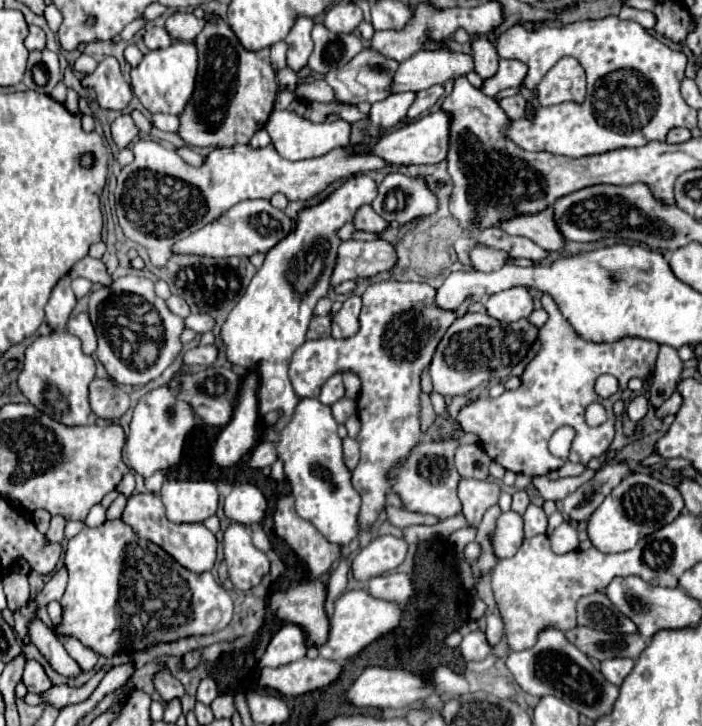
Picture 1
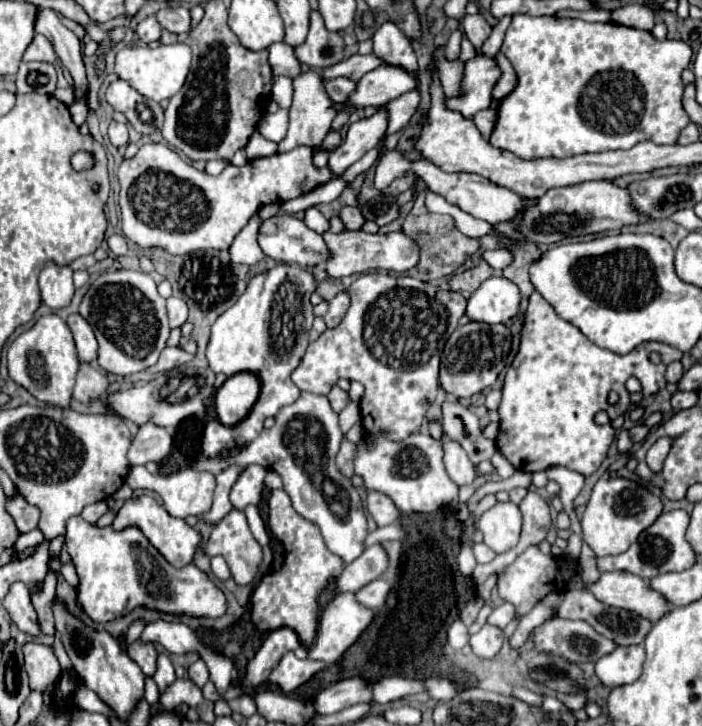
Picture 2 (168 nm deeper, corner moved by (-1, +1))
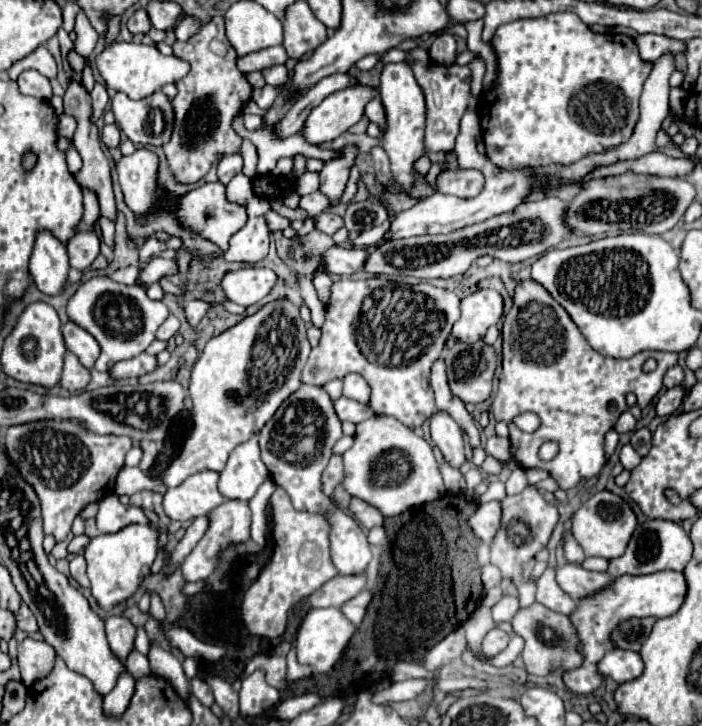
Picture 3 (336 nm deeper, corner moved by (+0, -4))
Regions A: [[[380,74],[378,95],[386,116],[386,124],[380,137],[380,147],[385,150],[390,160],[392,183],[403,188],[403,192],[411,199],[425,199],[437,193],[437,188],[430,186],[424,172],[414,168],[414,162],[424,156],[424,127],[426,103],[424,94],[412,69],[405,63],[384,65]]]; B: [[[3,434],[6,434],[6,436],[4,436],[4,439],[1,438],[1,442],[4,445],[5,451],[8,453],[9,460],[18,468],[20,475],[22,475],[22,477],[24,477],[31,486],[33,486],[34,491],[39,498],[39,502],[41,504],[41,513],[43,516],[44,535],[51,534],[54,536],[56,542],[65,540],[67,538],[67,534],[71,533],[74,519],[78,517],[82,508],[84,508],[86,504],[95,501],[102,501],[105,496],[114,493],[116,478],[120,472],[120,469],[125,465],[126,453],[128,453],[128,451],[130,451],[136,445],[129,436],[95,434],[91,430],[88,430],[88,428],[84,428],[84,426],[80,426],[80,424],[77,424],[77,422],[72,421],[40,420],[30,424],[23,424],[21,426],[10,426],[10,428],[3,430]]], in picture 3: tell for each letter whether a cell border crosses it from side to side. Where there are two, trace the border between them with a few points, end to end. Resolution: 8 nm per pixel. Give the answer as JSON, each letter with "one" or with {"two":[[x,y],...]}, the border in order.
{"A":"one","B":"one"}

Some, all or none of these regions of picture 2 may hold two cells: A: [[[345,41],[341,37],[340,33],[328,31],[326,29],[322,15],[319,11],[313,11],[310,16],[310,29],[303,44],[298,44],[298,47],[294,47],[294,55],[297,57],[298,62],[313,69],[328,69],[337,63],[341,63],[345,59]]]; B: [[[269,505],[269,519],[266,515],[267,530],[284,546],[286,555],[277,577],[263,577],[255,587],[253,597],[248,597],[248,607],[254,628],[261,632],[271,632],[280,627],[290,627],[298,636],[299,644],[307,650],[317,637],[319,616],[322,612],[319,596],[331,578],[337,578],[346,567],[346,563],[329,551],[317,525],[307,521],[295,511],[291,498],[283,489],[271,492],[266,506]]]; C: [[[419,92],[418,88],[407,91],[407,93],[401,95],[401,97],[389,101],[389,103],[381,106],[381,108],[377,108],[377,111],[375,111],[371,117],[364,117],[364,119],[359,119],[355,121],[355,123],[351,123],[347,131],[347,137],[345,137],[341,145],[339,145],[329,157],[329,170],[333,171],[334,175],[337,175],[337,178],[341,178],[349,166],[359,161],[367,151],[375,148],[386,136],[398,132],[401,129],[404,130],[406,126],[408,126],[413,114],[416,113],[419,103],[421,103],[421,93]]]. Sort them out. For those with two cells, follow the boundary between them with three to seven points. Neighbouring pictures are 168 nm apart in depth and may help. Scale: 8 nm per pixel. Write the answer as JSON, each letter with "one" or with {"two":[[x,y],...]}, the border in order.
{"A":"one","B":"one","C":{"two":[[384,105],[388,113],[388,124],[385,128],[386,135]]}}

